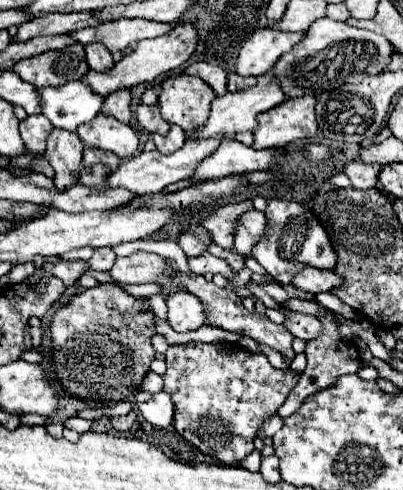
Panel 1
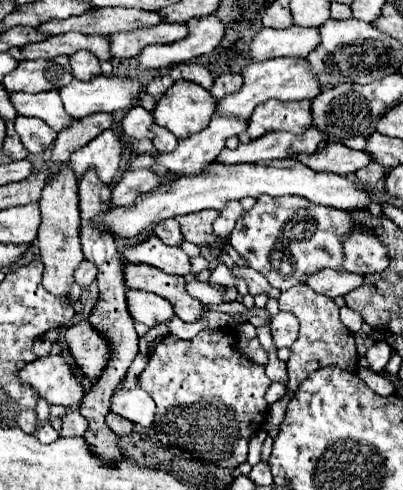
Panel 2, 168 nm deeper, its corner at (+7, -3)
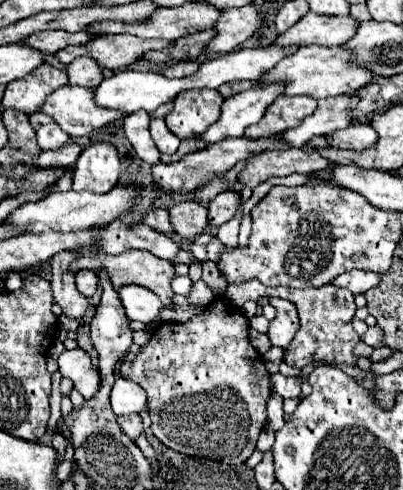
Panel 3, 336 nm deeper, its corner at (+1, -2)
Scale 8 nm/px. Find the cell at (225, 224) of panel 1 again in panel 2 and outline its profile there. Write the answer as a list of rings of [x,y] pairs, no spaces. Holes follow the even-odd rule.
[[[200,210],[194,214],[178,216],[178,224],[182,228],[184,240],[196,246],[210,246],[216,242],[216,234],[212,230],[212,222],[218,218],[218,210]]]

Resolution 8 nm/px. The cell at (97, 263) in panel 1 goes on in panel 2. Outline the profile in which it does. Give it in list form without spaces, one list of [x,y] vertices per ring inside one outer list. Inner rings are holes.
[[[84,260],[84,262],[74,270],[74,280],[76,280],[76,284],[82,286],[82,288],[90,286],[90,284],[96,280],[96,266],[94,266],[92,262]]]

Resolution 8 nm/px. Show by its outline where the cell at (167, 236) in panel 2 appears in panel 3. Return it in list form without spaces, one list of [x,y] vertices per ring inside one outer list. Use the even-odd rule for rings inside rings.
[[[154,209],[144,217],[144,223],[160,233],[170,235],[172,233],[172,223],[170,223],[170,215],[166,209]]]

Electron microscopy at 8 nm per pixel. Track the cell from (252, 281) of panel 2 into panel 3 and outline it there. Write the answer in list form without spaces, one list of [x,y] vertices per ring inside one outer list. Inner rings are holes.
[[[272,297],[270,305],[274,305],[278,313],[276,313],[276,319],[270,321],[268,337],[270,337],[272,345],[286,349],[300,327],[296,307],[290,301],[284,301],[284,299],[278,299],[278,297]]]

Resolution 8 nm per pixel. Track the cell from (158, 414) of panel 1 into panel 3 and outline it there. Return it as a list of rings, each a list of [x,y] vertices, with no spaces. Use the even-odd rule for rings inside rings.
[[[118,377],[112,387],[110,403],[116,415],[132,415],[132,413],[140,415],[142,411],[148,409],[146,391],[138,383],[122,379],[122,377]]]

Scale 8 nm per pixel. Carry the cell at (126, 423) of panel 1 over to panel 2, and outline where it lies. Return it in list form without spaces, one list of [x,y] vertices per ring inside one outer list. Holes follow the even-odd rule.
[[[112,412],[106,416],[106,424],[108,424],[110,430],[114,430],[118,436],[128,436],[128,434],[134,430],[134,424],[132,424],[132,422],[128,422],[128,420],[124,420],[122,416],[112,414]]]

